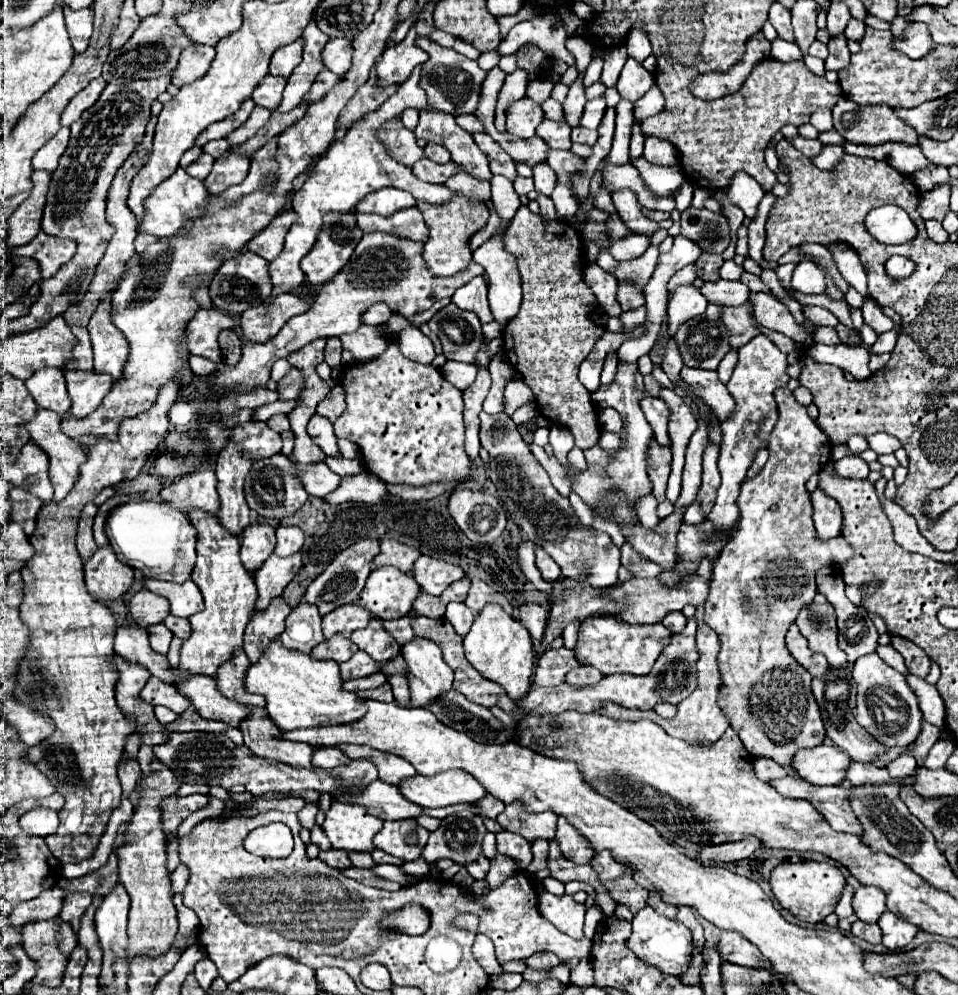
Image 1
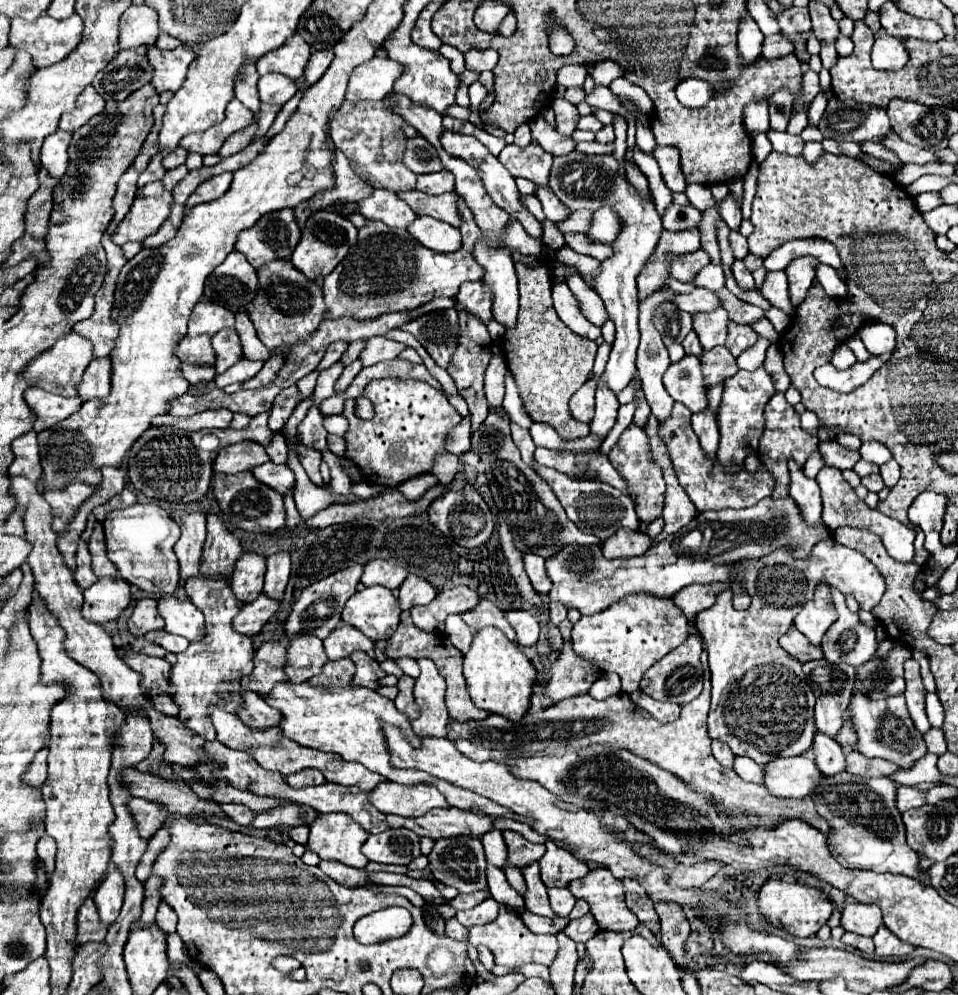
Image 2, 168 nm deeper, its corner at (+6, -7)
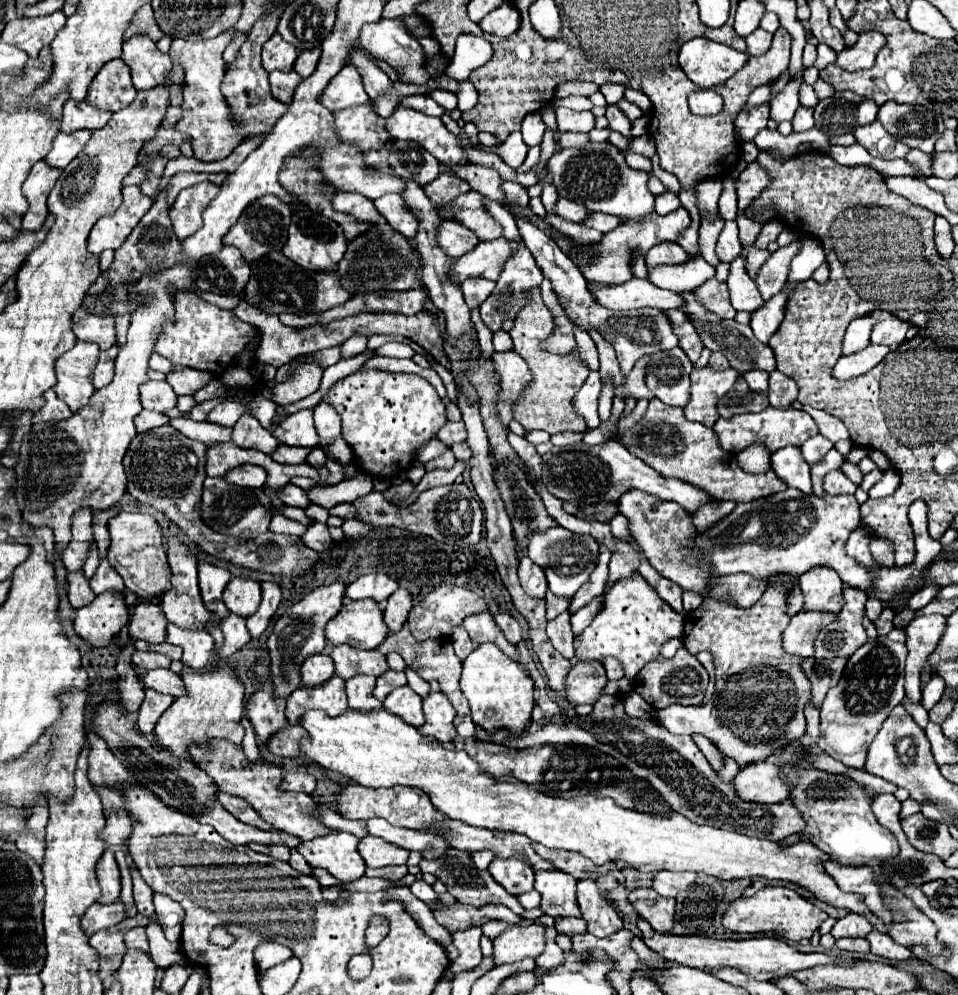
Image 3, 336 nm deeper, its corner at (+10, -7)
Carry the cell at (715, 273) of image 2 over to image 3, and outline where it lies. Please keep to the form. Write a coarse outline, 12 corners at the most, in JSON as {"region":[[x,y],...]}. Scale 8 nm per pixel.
{"region":[[703,257],[651,267],[649,281],[667,291],[691,291],[715,277]]}

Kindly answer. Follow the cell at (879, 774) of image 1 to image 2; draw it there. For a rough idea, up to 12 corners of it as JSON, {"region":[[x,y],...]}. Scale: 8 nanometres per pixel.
{"region":[[819,731],[813,753],[823,775],[843,773],[843,747]]}

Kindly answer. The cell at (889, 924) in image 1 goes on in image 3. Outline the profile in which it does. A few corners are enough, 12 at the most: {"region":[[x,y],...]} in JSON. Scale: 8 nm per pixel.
{"region":[[885,933],[867,937],[871,953],[887,959],[909,959],[913,953]]}

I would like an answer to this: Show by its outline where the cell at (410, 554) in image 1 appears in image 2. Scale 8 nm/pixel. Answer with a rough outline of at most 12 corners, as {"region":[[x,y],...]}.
{"region":[[385,559],[365,565],[363,585],[397,589],[409,571]]}

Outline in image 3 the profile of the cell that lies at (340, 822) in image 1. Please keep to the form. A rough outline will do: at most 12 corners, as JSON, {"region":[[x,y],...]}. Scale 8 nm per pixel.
{"region":[[351,833],[303,841],[297,851],[311,867],[341,883],[357,881],[365,861]]}

